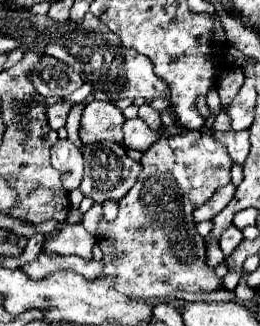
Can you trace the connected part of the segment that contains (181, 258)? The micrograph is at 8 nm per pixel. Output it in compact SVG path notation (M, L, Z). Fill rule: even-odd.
M189 130L189 132L183 132L179 136L173 136L173 138L161 138L157 140L149 150L143 152L143 158L139 160L141 164L141 174L135 182L135 186L129 190L129 194L125 194L121 200L119 200L119 216L113 220L113 222L99 222L99 244L101 244L101 250L103 250L103 276L115 276L115 288L129 296L129 298L139 298L139 300L147 300L147 298L173 298L175 290L185 290L185 292L211 292L215 288L221 286L221 278L217 278L217 274L213 270L207 268L205 264L205 254L203 254L203 238L197 234L195 230L195 224L193 224L193 210L195 206L201 206L203 202L207 202L207 198L211 198L211 194L219 188L219 186L225 186L229 184L231 176L229 176L229 170L233 166L231 158L227 158L227 150L223 150L223 144L221 142L215 142L211 138L209 132L195 132L195 130Z

